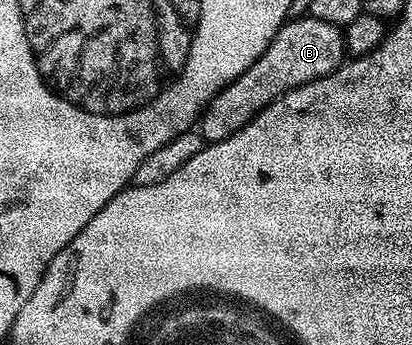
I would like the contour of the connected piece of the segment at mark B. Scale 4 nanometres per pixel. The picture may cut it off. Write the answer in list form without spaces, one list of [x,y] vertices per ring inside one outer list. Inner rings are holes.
[[[287,18],[261,57],[202,110],[196,130],[206,143],[219,143],[232,137],[232,133],[244,129],[248,121],[252,121],[265,107],[276,102],[285,91],[308,85],[342,66],[347,58],[343,28],[328,25],[328,21],[319,19],[294,18]]]

